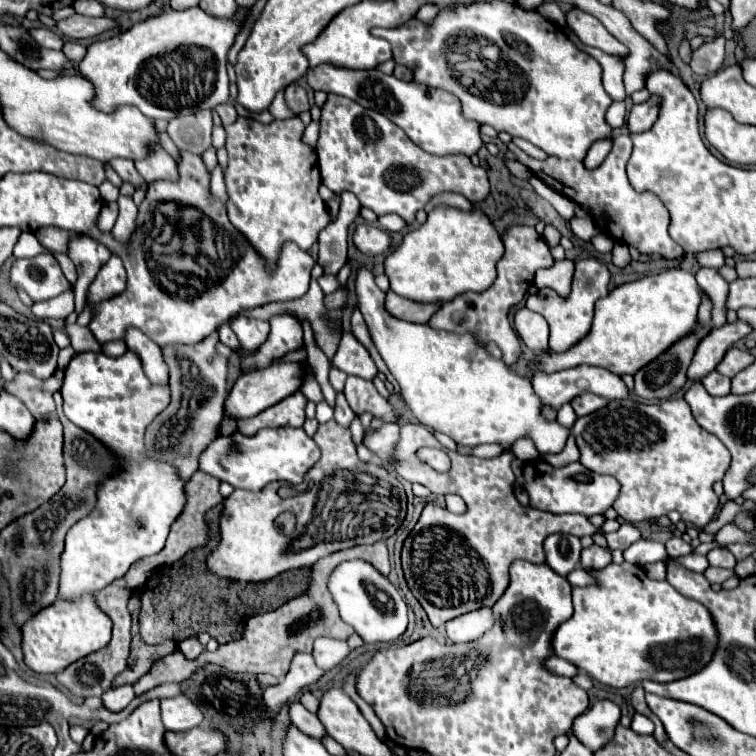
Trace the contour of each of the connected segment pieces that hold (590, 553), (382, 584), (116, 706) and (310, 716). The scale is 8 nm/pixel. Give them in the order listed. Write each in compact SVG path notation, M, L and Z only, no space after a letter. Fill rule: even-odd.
M592 545L582 549L582 567L594 567L594 569L602 569L608 563L612 563L612 551L610 547L600 547L600 545Z
M354 559L354 561L344 561L340 563L330 579L328 579L328 591L332 593L338 609L340 609L340 617L354 627L354 631L364 639L364 643L388 643L388 641L396 641L408 625L408 613L406 613L406 603L398 597L394 585L388 581L386 575L380 575L380 571L376 571L370 563L364 563L364 559ZM366 585L374 585L376 589L384 591L386 595L390 595L390 599L394 603L386 605L384 611L376 605L374 597L368 593Z
M124 685L124 687L108 689L108 691L102 695L102 705L104 705L108 711L118 713L118 711L122 711L132 699L134 699L132 685Z
M292 701L288 703L288 713L290 713L290 721L306 735L314 737L314 739L320 739L326 735L324 731L324 725L316 719L314 713L310 713L300 701Z

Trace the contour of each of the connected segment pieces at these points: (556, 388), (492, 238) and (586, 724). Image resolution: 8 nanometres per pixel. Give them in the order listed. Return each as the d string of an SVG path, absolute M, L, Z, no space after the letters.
M578 365L578 367L572 367L572 369L562 369L562 371L556 371L556 373L538 373L534 375L534 391L536 395L540 397L542 405L544 407L552 407L552 409L560 409L564 403L570 403L576 395L582 395L586 391L594 393L594 395L600 395L604 399L626 399L628 397L628 389L624 385L624 381L610 373L608 369L602 369L602 367L592 367L592 365Z
M438 207L428 215L424 225L406 233L402 243L384 259L384 273L390 281L390 289L396 295L404 295L416 303L448 303L456 295L468 291L486 291L496 279L496 261L502 257L504 245L498 231L482 211L458 211L450 207Z
M602 699L596 701L586 713L576 717L572 725L572 733L590 751L596 751L612 739L618 721L620 721L620 707L608 699Z

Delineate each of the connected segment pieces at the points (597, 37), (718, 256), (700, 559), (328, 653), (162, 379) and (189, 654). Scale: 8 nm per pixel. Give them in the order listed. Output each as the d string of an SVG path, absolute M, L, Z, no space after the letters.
M570 9L566 13L566 23L584 45L596 47L608 55L628 55L628 49L614 35L610 35L594 15Z
M720 249L699 252L695 256L701 267L720 268L725 265L725 256Z
M695 553L675 558L675 561L683 564L687 569L699 573L703 573L709 567L709 562L706 556Z
M320 637L314 643L314 661L320 669L328 671L332 667L336 667L346 655L350 653L350 647L346 645L346 641L338 641L338 639L328 639L328 637Z
M134 327L126 331L124 341L128 349L132 349L140 357L146 377L156 385L168 385L168 379L170 379L168 365L164 361L160 345L156 345L150 337L146 337L140 329L134 329Z
M191 637L179 644L179 650L186 656L186 658L194 660L203 652L204 649L199 643L197 637Z

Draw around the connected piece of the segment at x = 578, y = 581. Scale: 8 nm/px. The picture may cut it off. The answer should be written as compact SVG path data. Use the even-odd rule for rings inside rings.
M576 567L574 571L570 571L566 575L566 579L568 579L570 585L588 585L590 583L590 577L586 575L586 571L582 567Z

